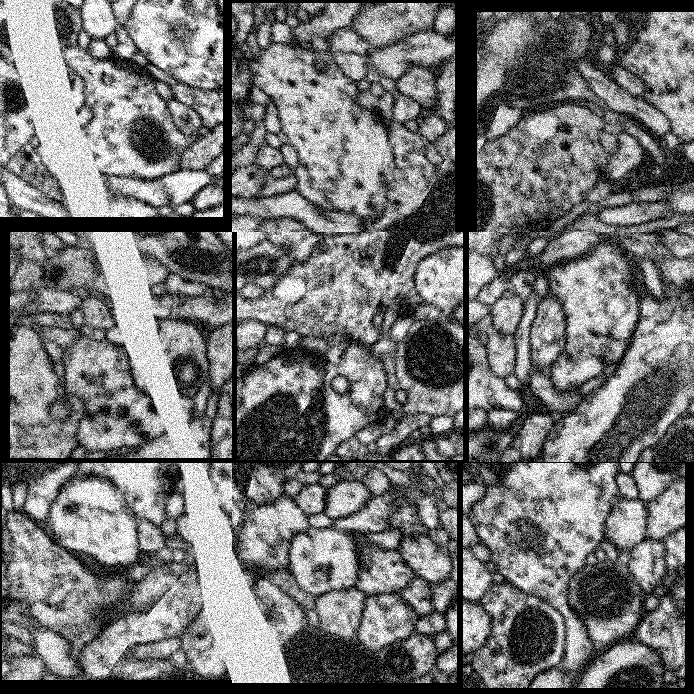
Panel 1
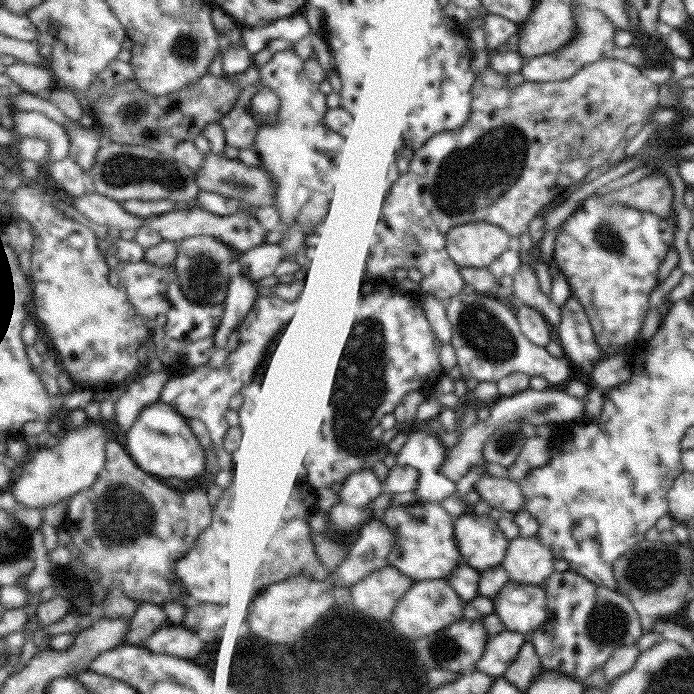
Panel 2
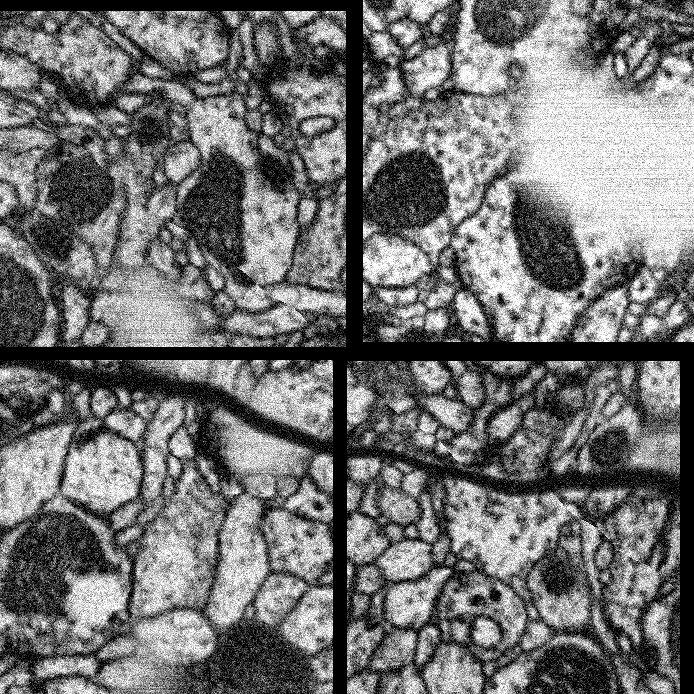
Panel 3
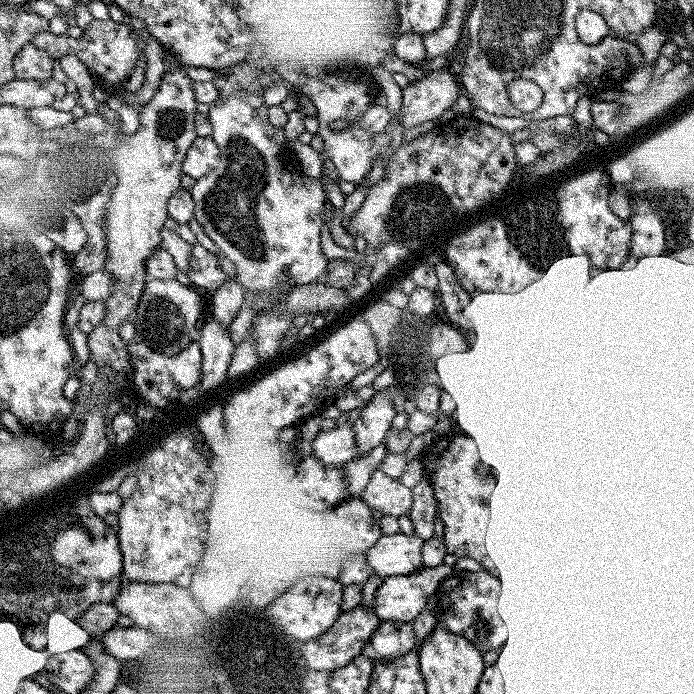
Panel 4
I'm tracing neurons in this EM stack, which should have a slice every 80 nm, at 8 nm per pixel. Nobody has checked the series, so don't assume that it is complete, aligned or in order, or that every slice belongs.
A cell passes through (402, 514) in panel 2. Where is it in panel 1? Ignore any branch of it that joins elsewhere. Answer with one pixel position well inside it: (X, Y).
(385, 571)

